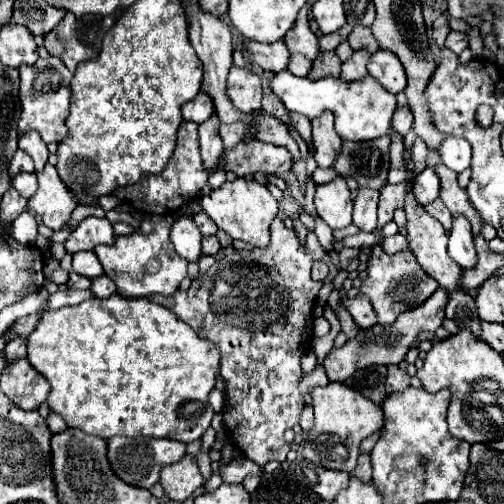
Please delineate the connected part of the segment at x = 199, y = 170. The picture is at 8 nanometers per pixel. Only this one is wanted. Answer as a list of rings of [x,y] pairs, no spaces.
[[[182,122],[178,128],[178,144],[176,150],[166,166],[166,170],[158,176],[146,174],[138,184],[124,188],[124,198],[130,200],[136,208],[150,212],[150,214],[168,214],[184,206],[188,200],[196,198],[198,192],[208,182],[208,170],[200,160],[200,142],[198,142],[198,124]]]

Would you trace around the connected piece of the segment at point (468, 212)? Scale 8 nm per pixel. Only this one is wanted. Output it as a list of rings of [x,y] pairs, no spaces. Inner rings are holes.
[[[438,164],[436,166],[436,174],[438,174],[440,182],[442,182],[442,186],[440,186],[440,198],[442,198],[442,202],[448,206],[448,210],[452,214],[466,216],[470,220],[470,224],[472,224],[472,232],[480,234],[480,228],[482,228],[480,214],[472,208],[472,204],[468,200],[468,194],[458,186],[456,172],[452,172],[444,164]]]

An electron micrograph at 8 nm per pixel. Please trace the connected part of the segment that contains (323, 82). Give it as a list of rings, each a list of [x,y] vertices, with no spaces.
[[[282,70],[270,80],[270,86],[274,94],[282,100],[282,104],[292,112],[300,112],[308,118],[316,118],[324,110],[330,110],[336,118],[336,132],[344,140],[354,140],[354,142],[374,140],[384,136],[390,128],[392,114],[396,110],[396,96],[390,94],[372,76],[366,76],[364,80],[356,80],[356,82],[340,82],[340,78],[324,76],[312,82],[308,78],[298,78],[288,70]]]

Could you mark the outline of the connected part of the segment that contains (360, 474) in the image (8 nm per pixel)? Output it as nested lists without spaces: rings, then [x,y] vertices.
[[[360,454],[358,466],[354,468],[354,472],[350,476],[352,478],[360,478],[362,482],[370,482],[372,480],[372,466],[370,466],[370,456],[368,454]]]

